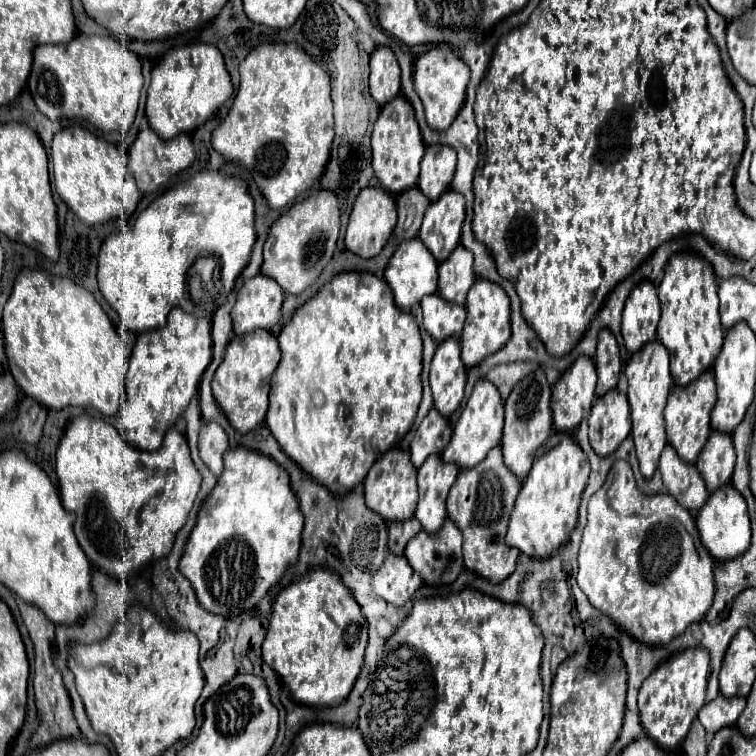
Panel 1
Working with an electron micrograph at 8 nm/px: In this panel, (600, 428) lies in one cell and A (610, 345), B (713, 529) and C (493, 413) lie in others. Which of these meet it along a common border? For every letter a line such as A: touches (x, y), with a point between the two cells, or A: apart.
A: touches (607, 392)
B: apart
C: apart

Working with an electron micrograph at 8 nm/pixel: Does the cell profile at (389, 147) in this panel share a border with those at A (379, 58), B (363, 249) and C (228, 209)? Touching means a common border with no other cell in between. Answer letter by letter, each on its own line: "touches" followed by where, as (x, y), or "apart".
A: touches (390, 101)
B: touches (387, 190)
C: apart

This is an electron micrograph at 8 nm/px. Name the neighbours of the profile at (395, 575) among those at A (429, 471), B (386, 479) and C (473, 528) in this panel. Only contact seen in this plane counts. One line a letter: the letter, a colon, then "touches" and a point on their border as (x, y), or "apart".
A: apart
B: apart
C: apart

